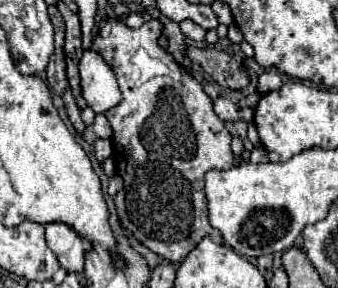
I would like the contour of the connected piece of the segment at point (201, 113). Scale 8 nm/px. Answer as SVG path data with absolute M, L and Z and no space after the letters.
M106 19L100 23L100 31L92 47L112 67L122 91L122 103L106 113L112 127L116 173L124 179L124 187L114 197L120 225L130 231L138 243L162 259L182 263L204 237L210 237L214 243L222 243L220 231L208 223L204 175L210 169L230 169L234 165L234 153L230 151L232 135L224 129L222 119L212 111L212 99L178 63L164 57L164 49L158 45L160 35L162 23L156 19L144 23L140 29L128 29L118 19Z

